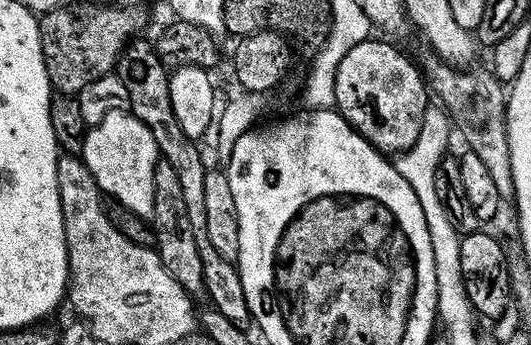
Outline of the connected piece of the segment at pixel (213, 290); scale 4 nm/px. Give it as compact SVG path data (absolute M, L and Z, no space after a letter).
M133 39L124 46L119 59L116 61L115 74L122 79L128 92L128 109L131 114L150 129L154 135L154 141L159 149L159 156L174 171L178 171L178 180L186 199L186 211L190 215L190 227L194 227L194 239L198 243L198 255L202 255L202 275L204 276L204 289L211 308L221 312L230 322L244 327L252 321L252 312L248 310L246 303L246 291L242 291L242 279L240 270L235 264L222 255L210 243L210 235L206 232L206 202L204 200L204 188L208 169L204 165L204 157L193 138L182 131L178 124L178 115L174 115L174 103L170 103L170 73L164 61L156 53L156 46L151 40L140 41Z

